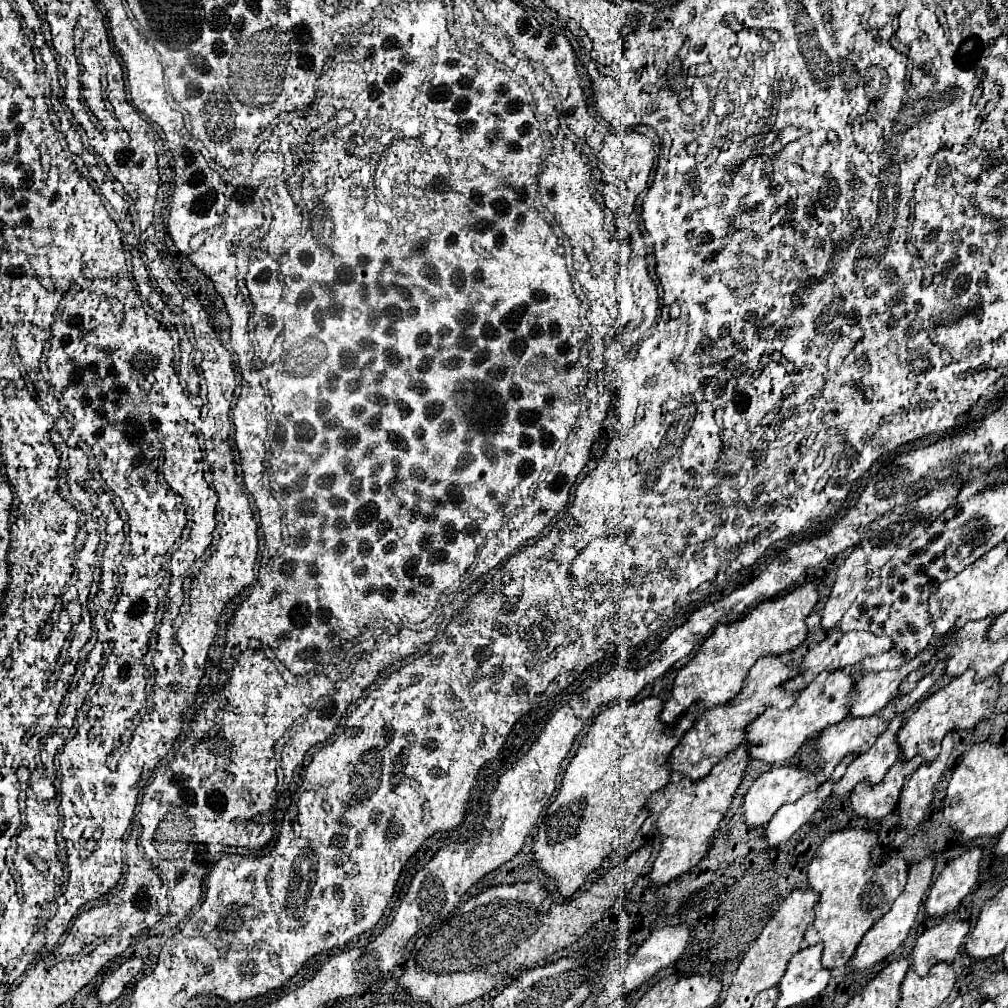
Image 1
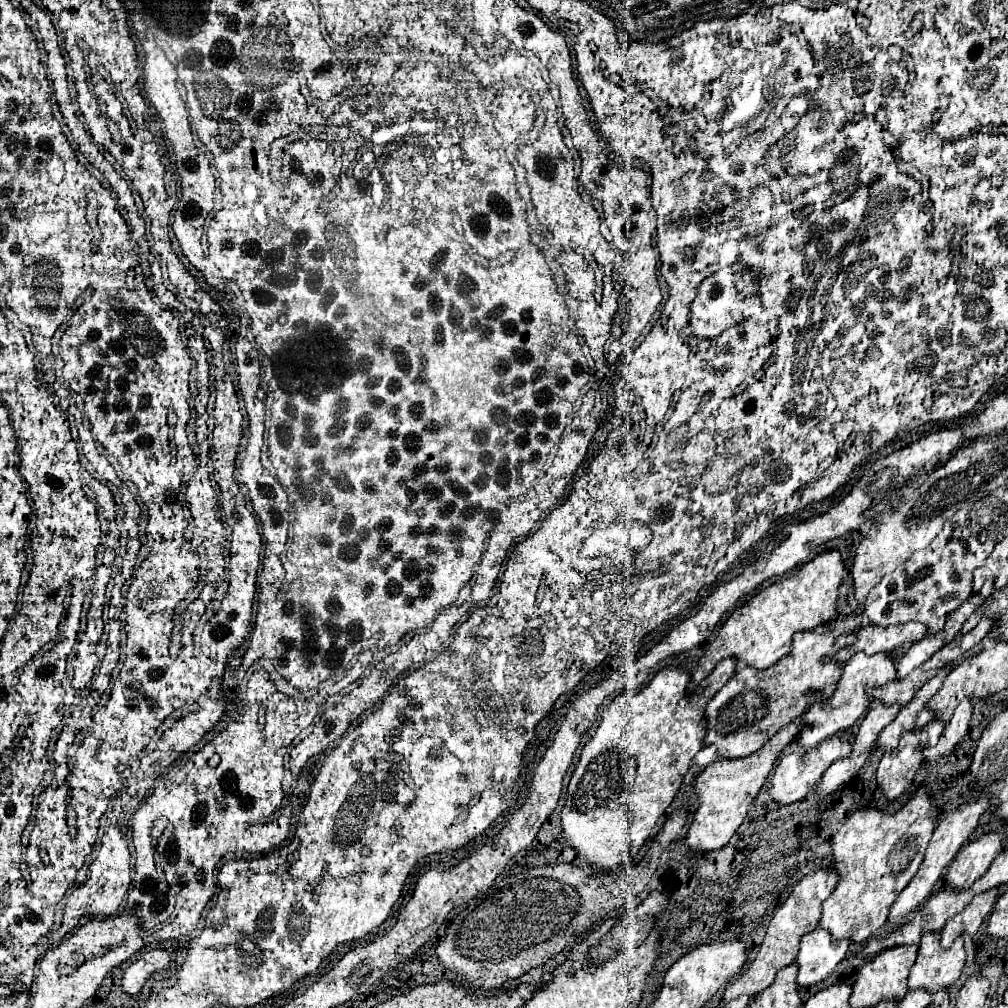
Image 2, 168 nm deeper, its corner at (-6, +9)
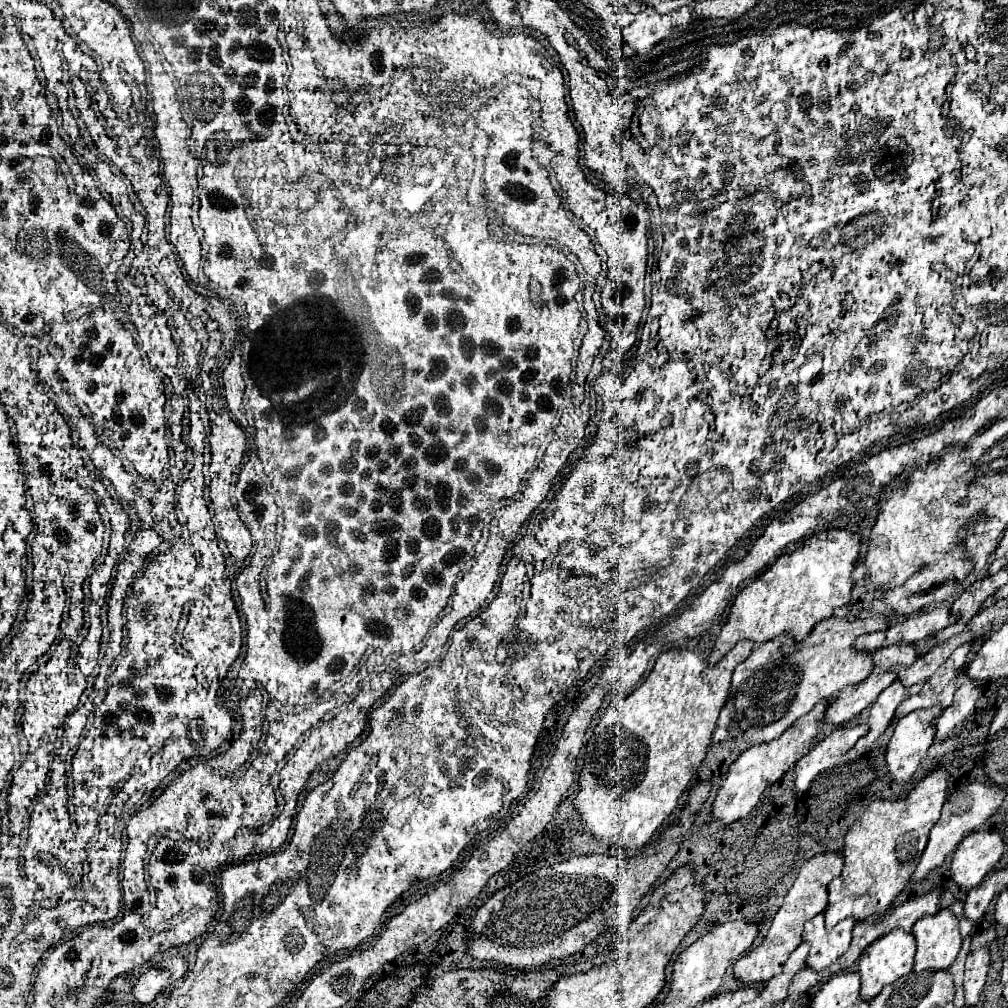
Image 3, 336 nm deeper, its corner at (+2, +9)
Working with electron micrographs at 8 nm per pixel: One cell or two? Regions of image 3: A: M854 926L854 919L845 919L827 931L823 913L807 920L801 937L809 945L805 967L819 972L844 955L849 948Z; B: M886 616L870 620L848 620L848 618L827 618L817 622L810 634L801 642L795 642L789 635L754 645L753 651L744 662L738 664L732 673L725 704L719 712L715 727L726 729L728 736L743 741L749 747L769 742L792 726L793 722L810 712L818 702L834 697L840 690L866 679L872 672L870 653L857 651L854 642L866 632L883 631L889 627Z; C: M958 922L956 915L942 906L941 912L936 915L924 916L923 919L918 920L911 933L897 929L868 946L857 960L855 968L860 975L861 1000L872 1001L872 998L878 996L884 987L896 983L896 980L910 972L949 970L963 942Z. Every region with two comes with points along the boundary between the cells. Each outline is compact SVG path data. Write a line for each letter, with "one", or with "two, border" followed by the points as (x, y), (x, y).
A: one
B: one
C: two, border (911, 933), (916, 946), (912, 960), (913, 971)

